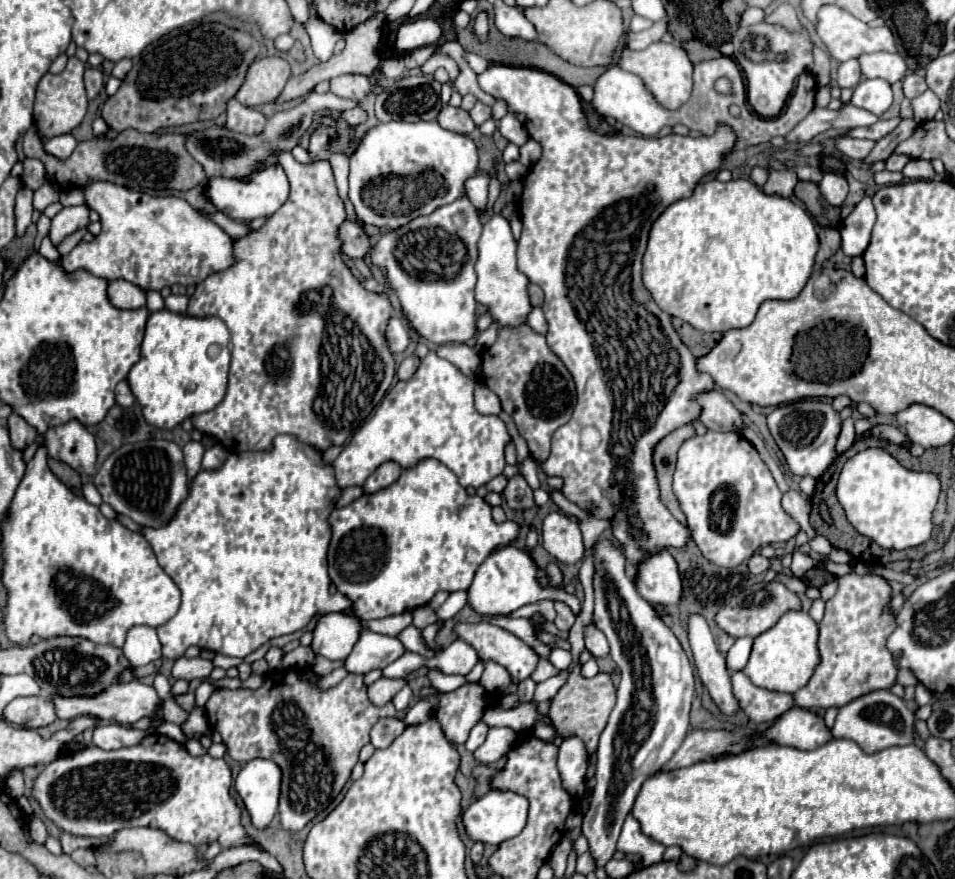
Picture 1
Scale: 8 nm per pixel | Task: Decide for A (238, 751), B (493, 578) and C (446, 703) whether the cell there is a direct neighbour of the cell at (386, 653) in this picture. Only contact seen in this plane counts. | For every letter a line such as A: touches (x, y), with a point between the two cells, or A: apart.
A: touches (356, 673)
B: apart
C: apart

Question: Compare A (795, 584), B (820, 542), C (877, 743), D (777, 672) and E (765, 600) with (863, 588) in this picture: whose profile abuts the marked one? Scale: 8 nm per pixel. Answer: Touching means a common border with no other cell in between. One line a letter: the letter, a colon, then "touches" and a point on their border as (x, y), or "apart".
A: apart
B: apart
C: touches (862, 696)
D: touches (815, 665)
E: apart

